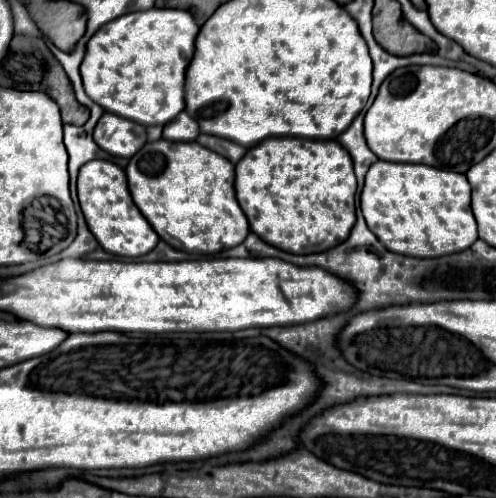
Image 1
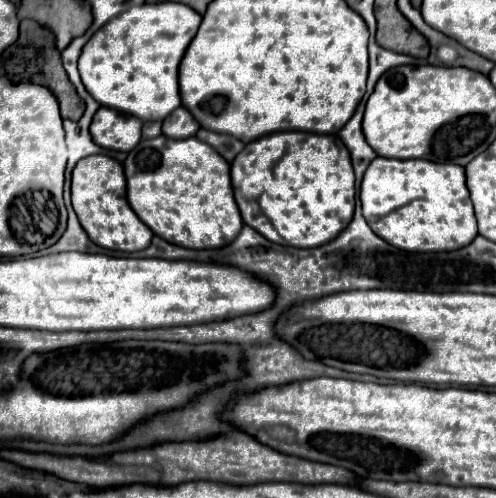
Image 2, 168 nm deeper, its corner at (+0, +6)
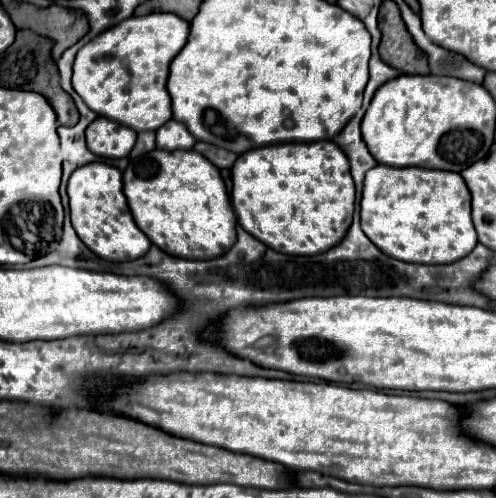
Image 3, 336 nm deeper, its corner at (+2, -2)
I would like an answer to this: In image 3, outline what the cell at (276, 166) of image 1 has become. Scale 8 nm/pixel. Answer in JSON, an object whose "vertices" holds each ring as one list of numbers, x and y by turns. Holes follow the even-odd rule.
{"vertices":[[328,140,322,142,286,142,254,148,238,156,232,168,232,206,240,226,262,240,268,248,290,256,314,256,330,250,350,228,354,214,356,188,350,176,346,154]]}

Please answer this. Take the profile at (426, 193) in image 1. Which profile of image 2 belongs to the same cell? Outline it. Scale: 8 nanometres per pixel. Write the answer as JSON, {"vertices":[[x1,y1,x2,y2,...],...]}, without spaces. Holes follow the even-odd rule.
{"vertices":[[378,156,364,172,360,204,368,226,406,252,452,252,478,236,464,168,456,164]]}

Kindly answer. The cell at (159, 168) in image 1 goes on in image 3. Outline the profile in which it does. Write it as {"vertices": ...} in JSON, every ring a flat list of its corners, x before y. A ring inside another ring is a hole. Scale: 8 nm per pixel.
{"vertices":[[152,150,140,158,130,160,124,170,124,194,134,216,136,226,150,238,152,244,170,252,170,256,182,256,188,260,210,260,222,256,236,242,236,214,232,210,220,170,210,164,202,154,194,150]]}

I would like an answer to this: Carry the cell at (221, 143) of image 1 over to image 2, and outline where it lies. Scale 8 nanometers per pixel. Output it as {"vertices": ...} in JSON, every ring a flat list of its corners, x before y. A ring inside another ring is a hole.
{"vertices":[[204,128,198,130,196,138,200,138,206,144,210,144,228,162,232,162,236,158,236,154,244,148,244,144,240,140,236,140,234,136,224,136,224,134,218,134,218,132,212,132,212,130,204,130]]}

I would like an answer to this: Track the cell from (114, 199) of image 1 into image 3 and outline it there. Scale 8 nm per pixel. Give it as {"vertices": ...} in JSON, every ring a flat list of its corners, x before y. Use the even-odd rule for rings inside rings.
{"vertices":[[90,162,72,172,68,180,70,196,70,218,80,240,104,260,126,262,136,260,148,252,152,242,136,226,128,210,124,192,122,192,122,172,104,162]]}

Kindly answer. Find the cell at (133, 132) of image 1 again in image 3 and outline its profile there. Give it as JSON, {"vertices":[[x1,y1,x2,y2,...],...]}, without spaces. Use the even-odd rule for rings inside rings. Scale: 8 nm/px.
{"vertices":[[98,116,98,120,86,128,86,142,96,156,126,158,136,144,136,132,114,120]]}

